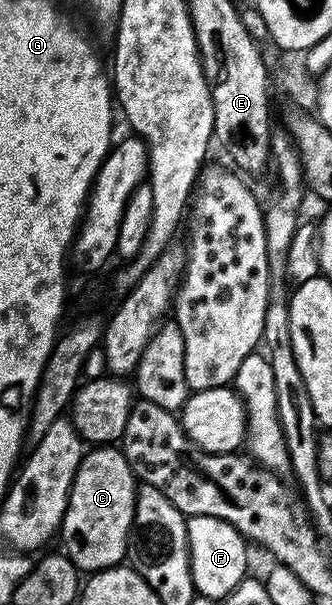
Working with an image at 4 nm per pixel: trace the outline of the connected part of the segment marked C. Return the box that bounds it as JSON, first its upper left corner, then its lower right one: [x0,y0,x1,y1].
[61,444,137,572]

